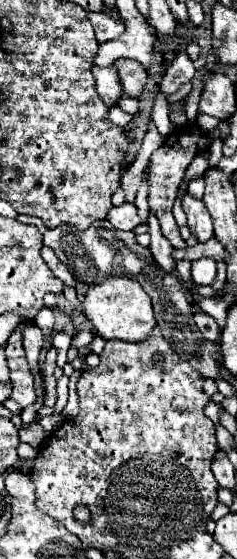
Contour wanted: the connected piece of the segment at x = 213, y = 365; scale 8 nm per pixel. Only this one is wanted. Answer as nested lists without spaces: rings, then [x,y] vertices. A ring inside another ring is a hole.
[[[18,215],[16,220],[24,224],[33,224],[33,226],[39,228],[39,232],[43,236],[43,244],[49,246],[57,254],[57,258],[69,268],[69,272],[77,280],[77,284],[75,284],[77,296],[85,294],[85,290],[91,284],[97,284],[97,282],[101,282],[103,278],[109,278],[109,276],[121,276],[123,274],[123,276],[131,276],[131,278],[139,280],[143,290],[151,296],[155,320],[157,320],[157,326],[163,332],[163,338],[171,344],[171,348],[179,354],[179,358],[187,360],[205,378],[219,376],[219,368],[217,368],[217,362],[213,358],[217,344],[203,340],[201,332],[197,330],[195,322],[191,320],[189,310],[193,308],[193,304],[191,304],[189,294],[181,286],[181,280],[173,274],[167,274],[165,270],[159,270],[159,266],[155,266],[155,260],[151,258],[149,248],[139,246],[135,242],[133,232],[119,232],[115,228],[109,228],[107,220],[95,222],[85,232],[73,230],[69,226],[59,226],[55,230],[47,230],[43,226],[43,222],[39,222],[39,218],[33,218],[29,215]]]

